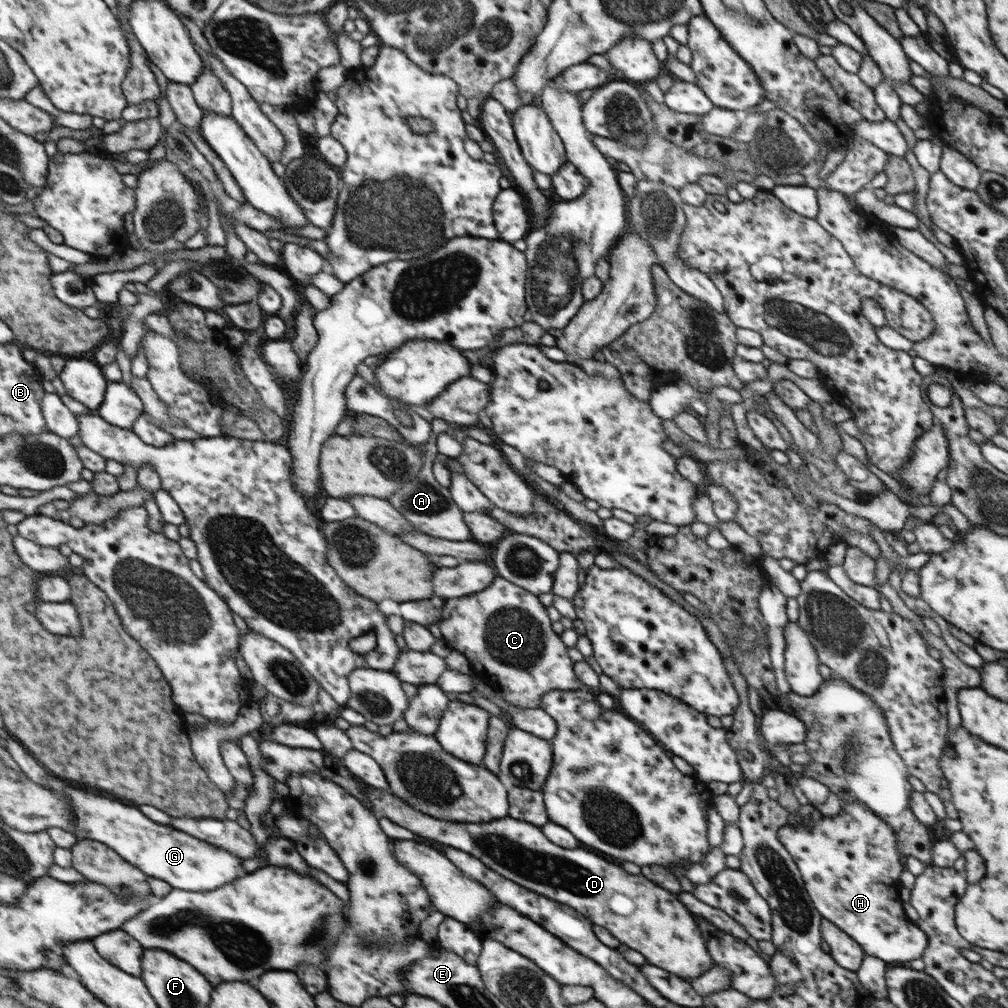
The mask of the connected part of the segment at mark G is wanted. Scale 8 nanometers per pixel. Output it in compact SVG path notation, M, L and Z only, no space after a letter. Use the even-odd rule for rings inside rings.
M50 772L41 785L61 792L69 800L75 814L78 840L90 839L106 844L124 860L137 865L149 877L165 880L173 885L174 889L192 892L216 891L217 888L236 882L240 876L246 874L240 866L243 859L236 853L190 836L189 833L179 831L170 824L161 825L148 820L138 808L94 796L86 792L86 789L72 788L68 786L68 782L54 778Z

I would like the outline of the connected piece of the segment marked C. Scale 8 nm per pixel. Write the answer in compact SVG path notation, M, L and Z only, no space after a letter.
M496 576L492 584L480 592L462 598L445 599L442 619L437 625L450 648L464 654L480 676L498 691L508 704L516 708L535 709L541 705L542 695L551 690L585 689L583 682L574 672L574 662L568 656L567 646L559 635L553 632L550 619L545 606L535 594Z

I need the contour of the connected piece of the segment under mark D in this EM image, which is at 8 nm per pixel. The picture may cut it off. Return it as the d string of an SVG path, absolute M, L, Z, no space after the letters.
M362 784L361 787L365 798L367 798L365 806L371 811L375 810L376 815L389 818L398 826L418 834L418 837L424 836L428 840L444 842L446 846L470 852L472 856L480 858L488 868L500 876L504 876L504 878L508 878L508 880L512 880L512 882L516 882L516 884L520 884L532 892L538 892L546 898L568 904L570 908L574 908L580 914L584 914L586 918L590 918L594 924L608 928L610 934L614 934L628 948L640 950L650 964L664 968L664 970L668 970L680 978L690 978L690 976L698 978L714 966L709 955L709 948L706 948L706 939L702 938L701 930L694 915L682 904L677 895L664 890L655 882L646 879L642 874L636 876L628 874L620 866L610 864L606 860L600 860L600 856L586 852L582 848L572 848L572 850L562 848L548 840L541 828L526 821L502 818L502 820L494 820L494 822L486 822L486 824L458 824L454 820L450 822L436 820L432 816L426 816L418 809L412 808L390 790L379 789L366 784Z

